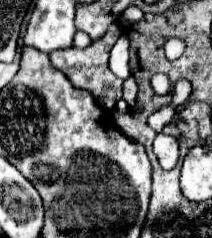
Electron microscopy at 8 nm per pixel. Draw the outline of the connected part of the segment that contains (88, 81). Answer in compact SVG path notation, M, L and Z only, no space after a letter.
M113 23L113 25L109 25L107 33L105 33L101 39L93 41L89 47L85 47L85 49L79 49L79 47L57 49L57 51L53 51L53 53L49 55L53 67L59 69L59 71L63 71L63 73L67 75L67 79L69 79L75 87L91 91L93 97L97 99L97 103L99 103L103 109L113 109L115 103L121 99L121 85L123 85L123 79L115 77L113 71L111 71L109 65L107 65L109 51L111 51L111 47L115 45L115 41L119 39L119 35L121 35L121 27L119 27L117 23Z

